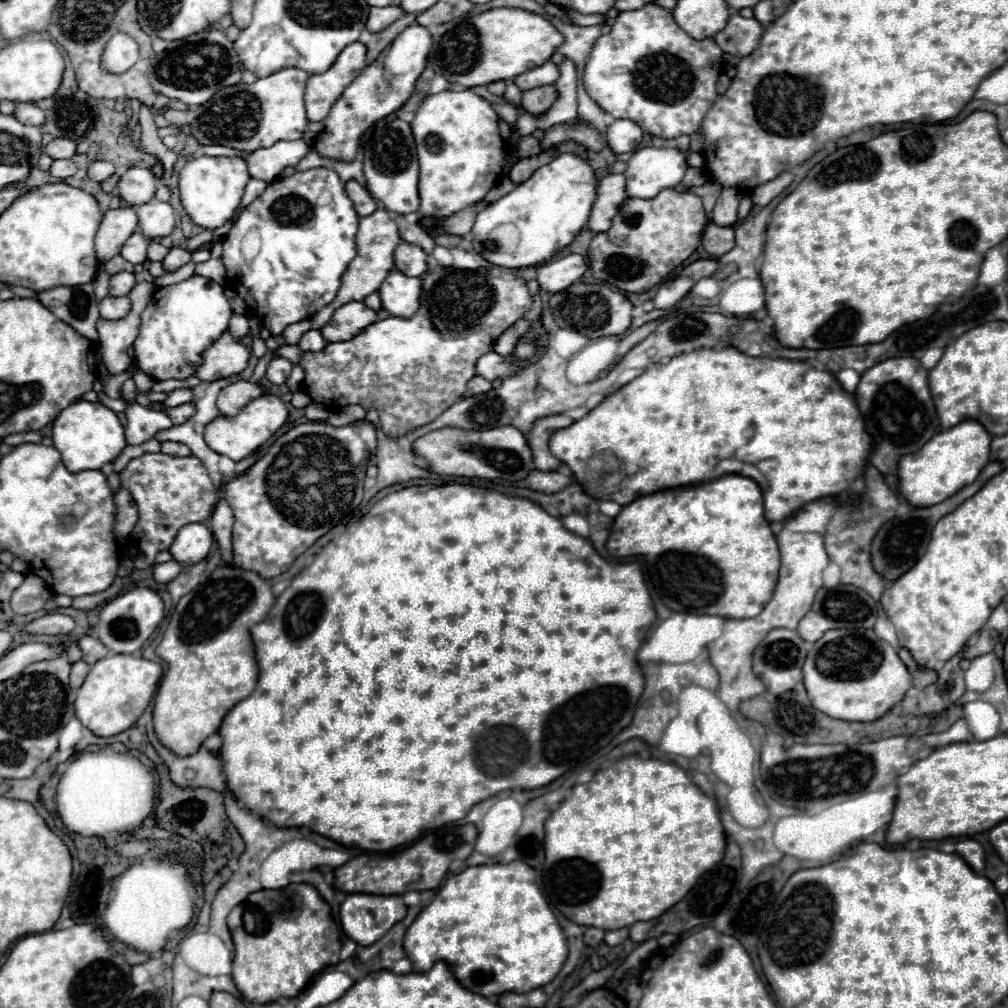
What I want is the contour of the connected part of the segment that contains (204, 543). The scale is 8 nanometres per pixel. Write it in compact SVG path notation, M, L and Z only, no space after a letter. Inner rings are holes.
M186 524L176 534L170 554L180 564L196 564L208 556L212 542L212 530L206 524Z

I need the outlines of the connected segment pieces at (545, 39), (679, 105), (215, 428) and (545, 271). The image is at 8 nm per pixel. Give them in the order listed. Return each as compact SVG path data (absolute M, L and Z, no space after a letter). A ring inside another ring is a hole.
M494 8L462 20L454 30L444 34L438 48L428 56L428 66L432 66L436 74L444 76L452 84L460 84L464 88L478 84L486 86L496 80L512 80L518 74L524 74L530 68L544 64L560 44L562 44L562 34L544 16L520 8Z
M646 4L634 12L620 12L612 32L596 40L582 80L588 96L614 118L628 118L640 124L640 128L652 136L678 138L680 134L698 132L706 110L718 96L716 80L720 76L722 54L724 52L712 38L694 40L682 28L678 28L678 24L672 22L670 10L656 4Z
M262 394L260 398L252 400L246 408L242 408L236 416L224 416L224 414L216 416L210 424L206 424L204 440L214 452L224 454L224 456L232 458L234 462L238 462L238 460L254 454L264 442L268 442L282 428L282 424L286 420L288 420L286 404L274 394Z
M568 254L560 260L552 260L546 264L538 266L538 284L546 292L562 292L570 284L574 284L584 272L586 272L586 262L580 254Z

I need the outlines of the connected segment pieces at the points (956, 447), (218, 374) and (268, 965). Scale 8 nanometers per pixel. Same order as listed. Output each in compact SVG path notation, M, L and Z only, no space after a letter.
M964 420L948 430L938 432L924 448L912 456L902 456L898 464L900 492L912 506L934 506L972 484L982 468L990 462L990 434L978 420Z
M224 332L210 348L202 352L202 364L196 368L196 378L202 382L214 382L218 378L228 378L246 368L250 352L242 342L232 340Z
M288 884L282 892L258 890L228 914L228 926L234 940L232 978L248 1002L296 998L312 976L340 962L340 930L312 884Z

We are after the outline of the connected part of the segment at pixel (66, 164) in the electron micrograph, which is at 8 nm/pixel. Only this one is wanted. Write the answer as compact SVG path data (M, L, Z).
M54 160L50 166L50 174L64 180L64 178L76 174L76 164L72 160Z

